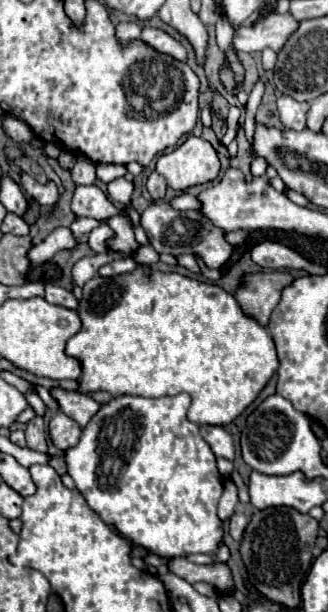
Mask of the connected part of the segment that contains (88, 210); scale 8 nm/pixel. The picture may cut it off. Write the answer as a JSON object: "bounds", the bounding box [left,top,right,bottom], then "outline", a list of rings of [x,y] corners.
{"bounds":[71,186,121,220],"outline":[[[77,186],[71,202],[71,210],[77,218],[95,218],[95,220],[107,220],[121,212],[109,198],[107,194],[93,186]]]}

